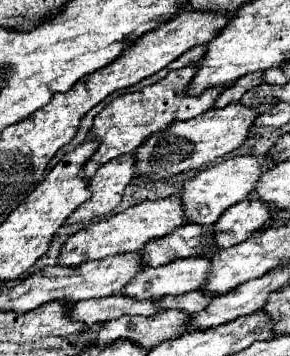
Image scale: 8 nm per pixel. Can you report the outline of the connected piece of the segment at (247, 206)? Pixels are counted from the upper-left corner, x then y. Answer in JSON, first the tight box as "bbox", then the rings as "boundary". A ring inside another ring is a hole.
{"bbox":[212,198,274,248],"boundary":[[[260,198],[242,200],[240,204],[234,204],[212,226],[216,246],[230,248],[238,242],[248,240],[254,232],[262,230],[270,222],[272,214],[274,210]]]}

